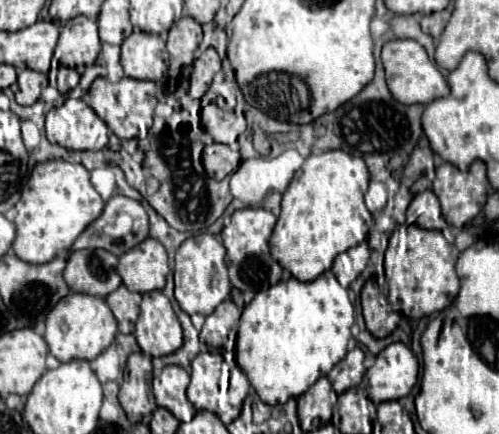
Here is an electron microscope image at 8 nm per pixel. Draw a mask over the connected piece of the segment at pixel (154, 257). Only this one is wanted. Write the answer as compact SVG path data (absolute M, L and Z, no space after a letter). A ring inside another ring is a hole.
M147 237L137 247L129 249L119 257L117 273L123 285L135 293L149 293L165 287L165 277L169 273L169 261L165 247L157 239Z

